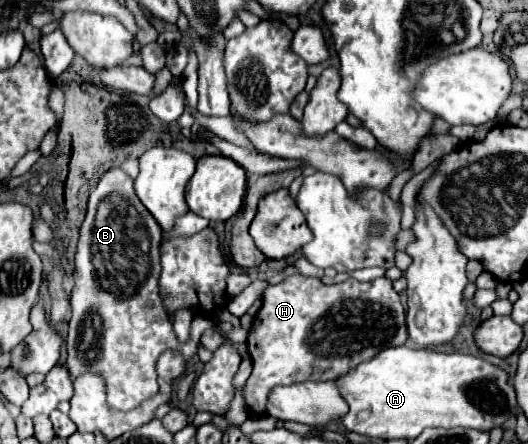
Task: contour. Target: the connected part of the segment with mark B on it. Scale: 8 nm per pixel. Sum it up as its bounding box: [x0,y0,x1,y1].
[67,168,213,410]

